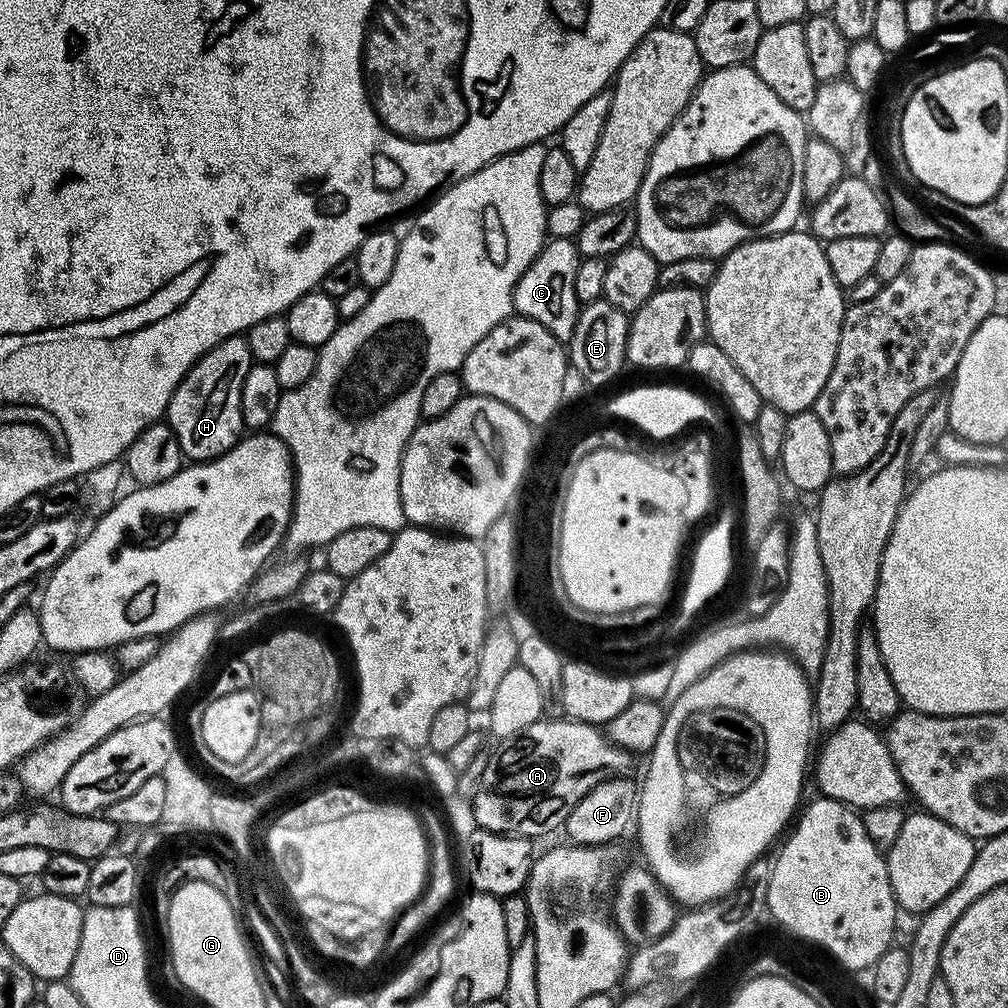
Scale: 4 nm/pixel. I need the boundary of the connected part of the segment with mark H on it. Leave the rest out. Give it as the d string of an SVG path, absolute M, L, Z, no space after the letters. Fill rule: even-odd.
M243 335L228 336L196 361L174 390L168 403L166 422L174 430L185 457L192 462L217 460L229 452L245 431L240 413L242 382L254 361Z

